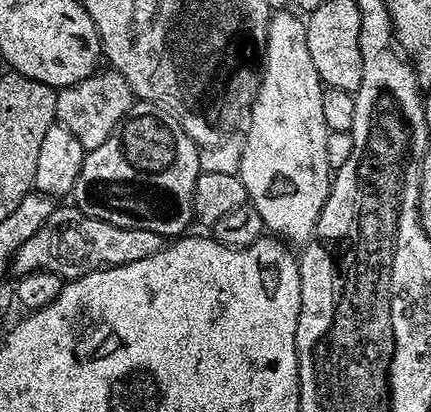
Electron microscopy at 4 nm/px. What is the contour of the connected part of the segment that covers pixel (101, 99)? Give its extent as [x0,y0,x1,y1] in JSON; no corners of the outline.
[56,70,134,152]

